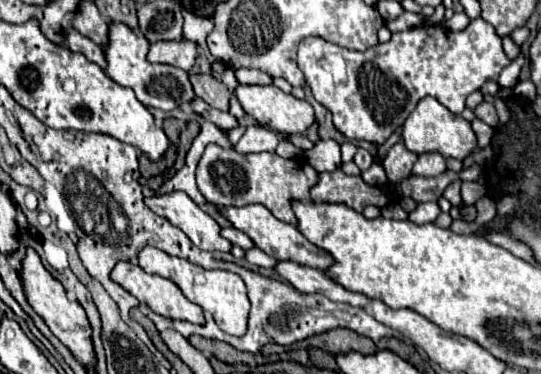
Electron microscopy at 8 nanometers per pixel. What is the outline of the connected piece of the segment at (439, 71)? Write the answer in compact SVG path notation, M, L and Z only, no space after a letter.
M481 16L463 32L451 32L443 24L395 32L387 44L373 46L373 50L365 52L345 50L337 44L325 42L323 38L305 38L297 52L299 70L303 72L315 100L333 114L335 128L349 140L367 140L373 144L383 144L425 96L433 96L453 114L461 114L465 110L465 98L479 90L487 80L497 80L509 62L511 60L505 58L505 52L501 50L501 38Z

